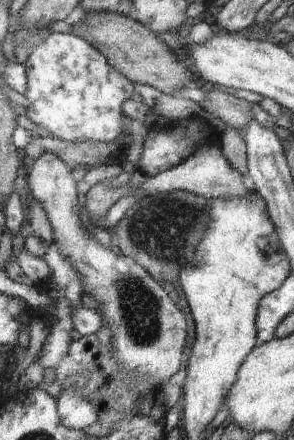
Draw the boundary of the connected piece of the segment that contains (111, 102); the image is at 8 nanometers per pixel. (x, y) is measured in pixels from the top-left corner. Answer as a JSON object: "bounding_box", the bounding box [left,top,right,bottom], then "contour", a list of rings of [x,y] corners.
{"bounding_box":[24,32,135,143],"contour":[[[52,32],[43,45],[35,47],[24,63],[27,77],[27,89],[24,93],[29,105],[25,107],[25,115],[34,123],[43,127],[51,137],[79,143],[79,141],[97,141],[97,143],[113,143],[123,131],[124,104],[128,102],[135,84],[123,73],[119,73],[92,43],[75,33]]]}

